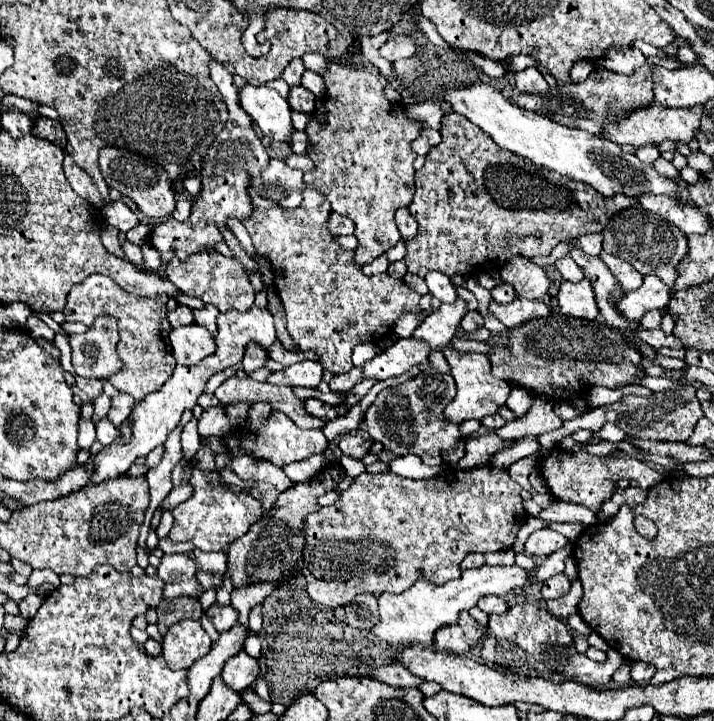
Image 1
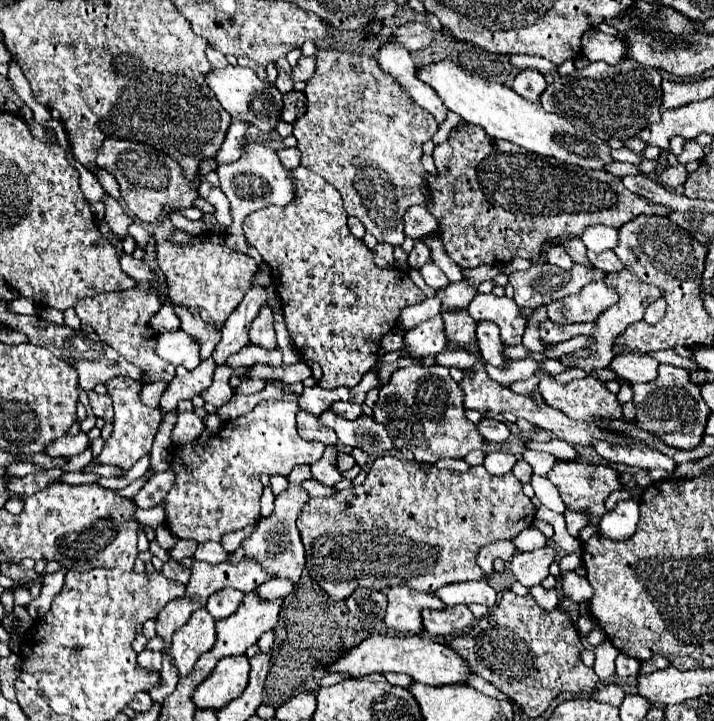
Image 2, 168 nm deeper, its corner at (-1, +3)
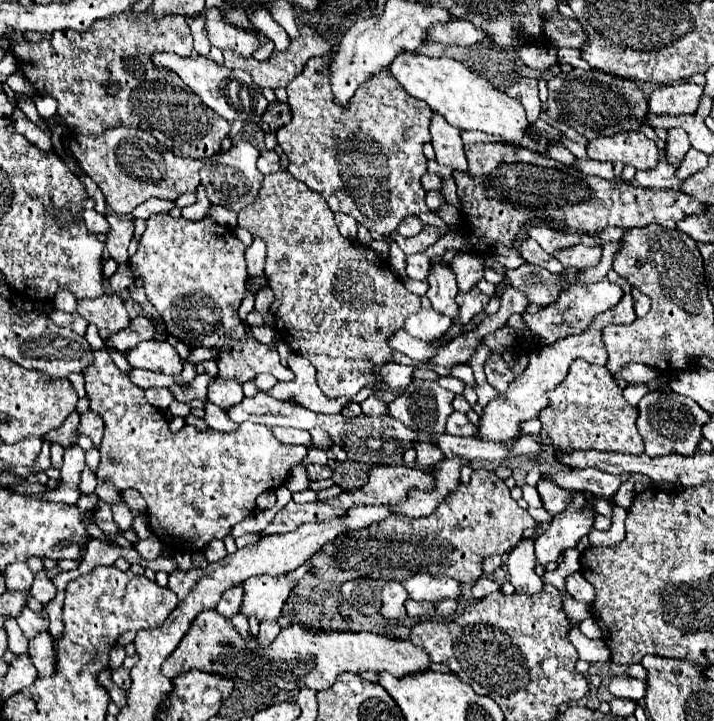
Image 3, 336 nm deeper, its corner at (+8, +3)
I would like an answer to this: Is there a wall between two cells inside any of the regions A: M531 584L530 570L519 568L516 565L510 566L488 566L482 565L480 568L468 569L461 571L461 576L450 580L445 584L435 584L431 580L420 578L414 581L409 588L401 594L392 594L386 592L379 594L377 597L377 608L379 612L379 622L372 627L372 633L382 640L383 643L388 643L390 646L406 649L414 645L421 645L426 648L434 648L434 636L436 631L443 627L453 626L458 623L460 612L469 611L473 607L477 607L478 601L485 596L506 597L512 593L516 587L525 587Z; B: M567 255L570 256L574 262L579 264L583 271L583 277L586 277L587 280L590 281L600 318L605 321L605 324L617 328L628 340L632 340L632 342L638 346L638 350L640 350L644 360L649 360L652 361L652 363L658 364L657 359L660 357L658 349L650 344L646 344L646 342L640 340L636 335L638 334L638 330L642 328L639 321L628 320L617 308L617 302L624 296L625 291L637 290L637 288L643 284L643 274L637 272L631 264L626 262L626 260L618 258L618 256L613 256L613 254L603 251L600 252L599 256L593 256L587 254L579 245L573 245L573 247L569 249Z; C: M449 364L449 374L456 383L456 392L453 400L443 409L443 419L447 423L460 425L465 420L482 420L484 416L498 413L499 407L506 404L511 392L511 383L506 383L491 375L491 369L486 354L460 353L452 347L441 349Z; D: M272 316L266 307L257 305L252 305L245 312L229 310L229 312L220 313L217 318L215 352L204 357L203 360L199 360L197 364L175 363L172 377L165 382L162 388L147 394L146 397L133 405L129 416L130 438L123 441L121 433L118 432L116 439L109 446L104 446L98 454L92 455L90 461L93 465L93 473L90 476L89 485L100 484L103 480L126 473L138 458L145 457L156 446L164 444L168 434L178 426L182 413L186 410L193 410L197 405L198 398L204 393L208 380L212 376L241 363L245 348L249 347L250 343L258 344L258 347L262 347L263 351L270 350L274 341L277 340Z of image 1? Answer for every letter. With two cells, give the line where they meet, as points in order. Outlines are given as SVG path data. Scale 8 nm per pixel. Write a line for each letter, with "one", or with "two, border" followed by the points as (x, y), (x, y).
A: one
B: two, border (599, 256), (599, 259), (608, 268), (624, 291)
C: one
D: one

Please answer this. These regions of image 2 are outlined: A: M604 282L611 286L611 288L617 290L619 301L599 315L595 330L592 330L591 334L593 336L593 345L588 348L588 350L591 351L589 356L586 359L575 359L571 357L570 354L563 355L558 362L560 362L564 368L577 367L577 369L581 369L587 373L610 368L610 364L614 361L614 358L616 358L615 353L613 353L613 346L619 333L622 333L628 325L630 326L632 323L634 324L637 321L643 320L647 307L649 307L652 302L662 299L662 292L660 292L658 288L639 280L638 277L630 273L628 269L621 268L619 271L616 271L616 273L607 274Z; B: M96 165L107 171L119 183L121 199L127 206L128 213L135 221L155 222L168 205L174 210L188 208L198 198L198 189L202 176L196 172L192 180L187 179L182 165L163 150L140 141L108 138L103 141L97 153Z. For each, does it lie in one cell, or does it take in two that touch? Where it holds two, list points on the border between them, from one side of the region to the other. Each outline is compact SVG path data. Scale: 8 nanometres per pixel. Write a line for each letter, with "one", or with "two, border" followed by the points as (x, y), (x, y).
A: one
B: one

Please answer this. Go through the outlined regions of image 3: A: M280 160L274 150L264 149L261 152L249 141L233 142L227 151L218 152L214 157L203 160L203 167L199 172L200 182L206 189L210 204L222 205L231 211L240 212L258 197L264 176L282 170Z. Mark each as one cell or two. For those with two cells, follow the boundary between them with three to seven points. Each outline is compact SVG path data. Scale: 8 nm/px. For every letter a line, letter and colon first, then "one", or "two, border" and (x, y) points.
A: two, border (261, 152), (258, 155), (256, 166), (264, 175)

